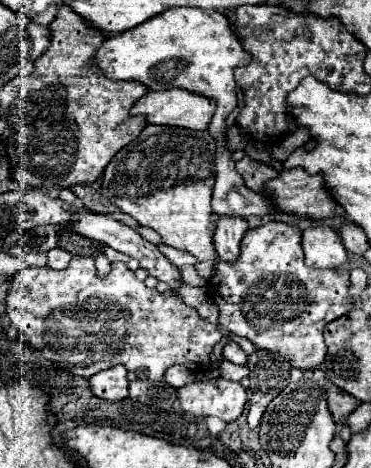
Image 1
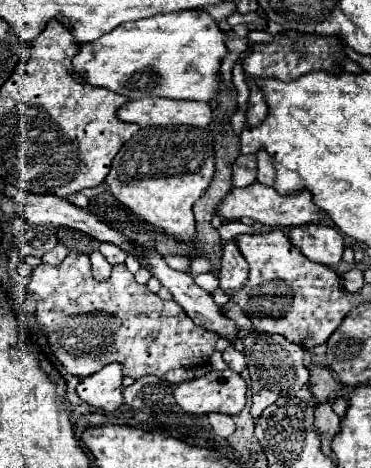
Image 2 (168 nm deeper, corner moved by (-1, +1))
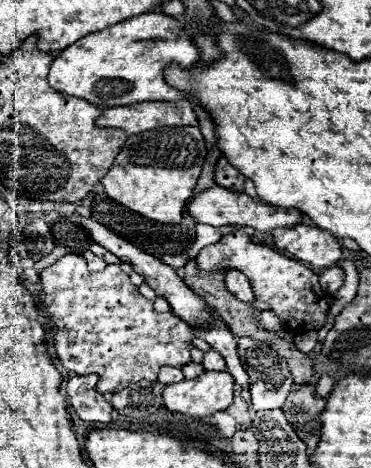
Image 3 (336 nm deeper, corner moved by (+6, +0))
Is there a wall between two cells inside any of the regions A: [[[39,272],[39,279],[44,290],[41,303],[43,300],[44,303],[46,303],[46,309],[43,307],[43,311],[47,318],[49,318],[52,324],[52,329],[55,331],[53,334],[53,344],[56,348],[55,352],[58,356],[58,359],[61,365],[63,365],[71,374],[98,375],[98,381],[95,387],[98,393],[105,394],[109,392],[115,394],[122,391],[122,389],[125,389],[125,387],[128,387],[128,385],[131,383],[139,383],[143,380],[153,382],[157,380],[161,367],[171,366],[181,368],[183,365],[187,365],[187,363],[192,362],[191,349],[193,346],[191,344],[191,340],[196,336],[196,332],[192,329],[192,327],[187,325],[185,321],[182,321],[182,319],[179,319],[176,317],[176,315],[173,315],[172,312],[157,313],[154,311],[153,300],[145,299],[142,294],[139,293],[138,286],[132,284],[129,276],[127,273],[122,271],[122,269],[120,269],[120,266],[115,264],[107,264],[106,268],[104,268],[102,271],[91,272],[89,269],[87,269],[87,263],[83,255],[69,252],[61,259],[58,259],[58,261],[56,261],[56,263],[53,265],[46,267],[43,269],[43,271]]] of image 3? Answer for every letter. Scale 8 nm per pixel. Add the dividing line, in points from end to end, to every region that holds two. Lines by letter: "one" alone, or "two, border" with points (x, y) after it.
A: one

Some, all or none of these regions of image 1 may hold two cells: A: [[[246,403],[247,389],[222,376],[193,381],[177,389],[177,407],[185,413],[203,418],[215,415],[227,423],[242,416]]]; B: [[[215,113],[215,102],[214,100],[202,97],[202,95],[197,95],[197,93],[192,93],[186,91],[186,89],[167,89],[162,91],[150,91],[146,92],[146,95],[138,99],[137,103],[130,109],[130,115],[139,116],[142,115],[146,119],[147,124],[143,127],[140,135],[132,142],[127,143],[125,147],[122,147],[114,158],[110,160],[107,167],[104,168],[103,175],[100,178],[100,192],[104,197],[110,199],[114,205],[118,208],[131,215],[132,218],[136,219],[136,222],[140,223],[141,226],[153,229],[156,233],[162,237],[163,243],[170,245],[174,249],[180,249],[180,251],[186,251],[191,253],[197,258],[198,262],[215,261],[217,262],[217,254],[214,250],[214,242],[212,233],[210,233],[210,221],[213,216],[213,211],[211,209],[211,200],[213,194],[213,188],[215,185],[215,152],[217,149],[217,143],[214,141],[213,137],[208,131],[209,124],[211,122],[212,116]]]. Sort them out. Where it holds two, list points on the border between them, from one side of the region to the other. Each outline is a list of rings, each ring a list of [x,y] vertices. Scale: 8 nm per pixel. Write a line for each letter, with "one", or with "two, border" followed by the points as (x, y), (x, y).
A: one
B: two, border (147, 124), (177, 126), (207, 130)

